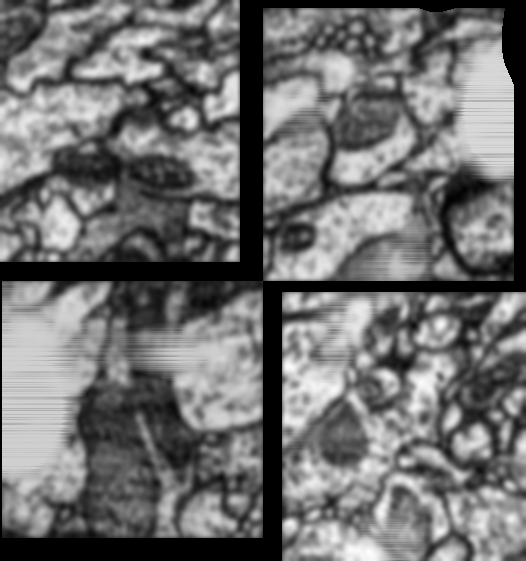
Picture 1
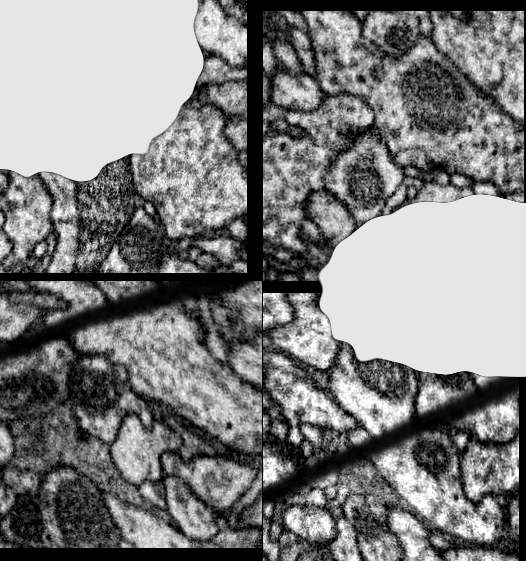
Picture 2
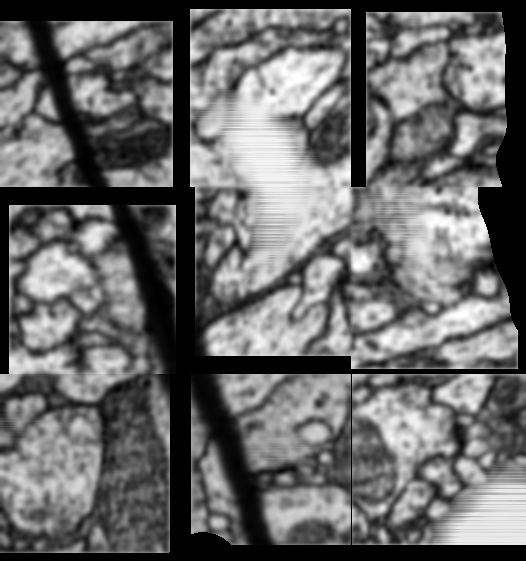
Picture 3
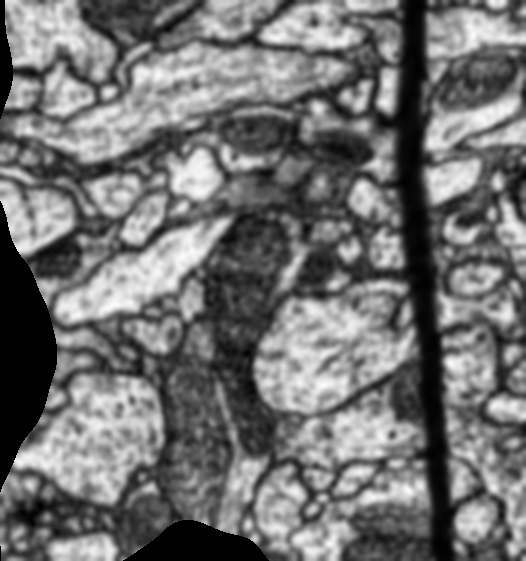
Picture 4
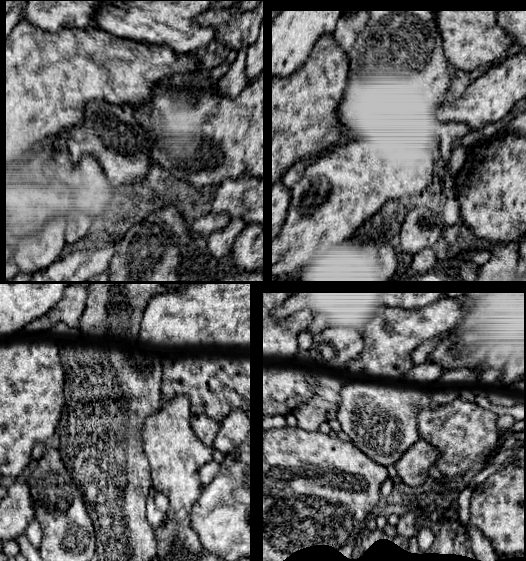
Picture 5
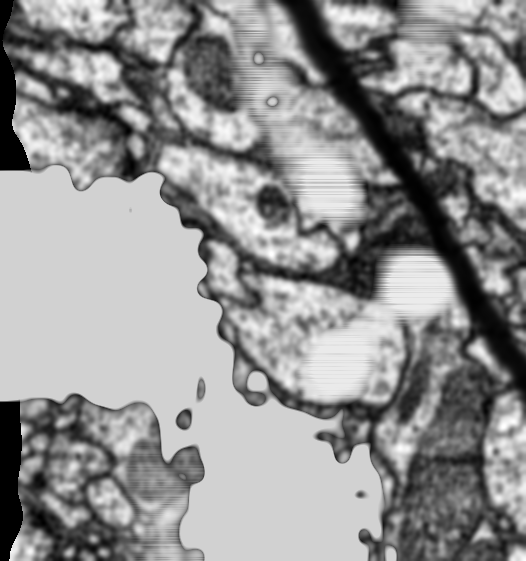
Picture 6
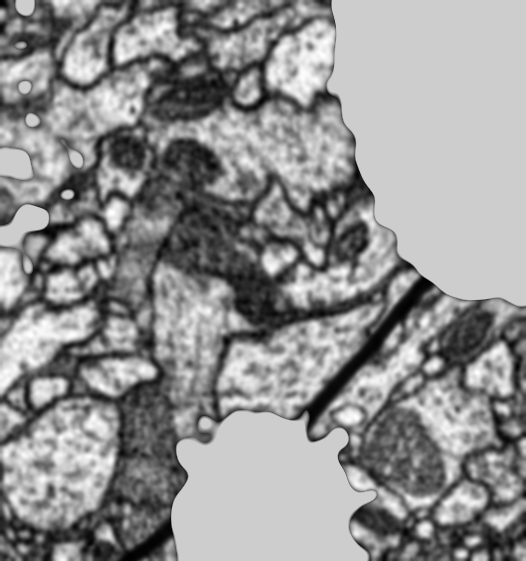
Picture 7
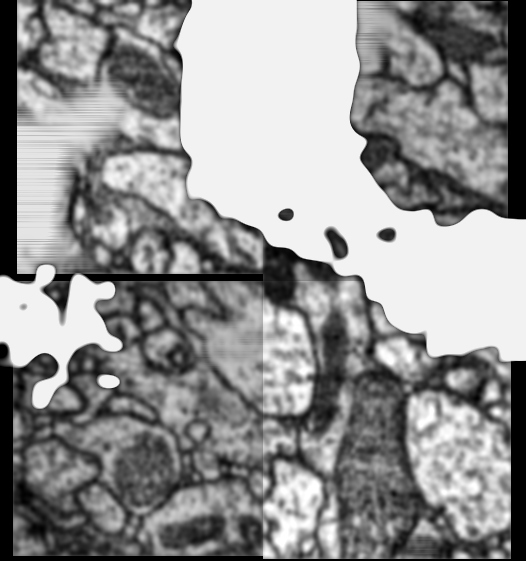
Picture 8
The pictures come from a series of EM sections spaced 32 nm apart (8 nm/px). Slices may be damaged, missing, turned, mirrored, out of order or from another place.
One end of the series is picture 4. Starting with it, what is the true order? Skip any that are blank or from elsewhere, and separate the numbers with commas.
4, 2, 1, 5, 8, 6, 7, 3

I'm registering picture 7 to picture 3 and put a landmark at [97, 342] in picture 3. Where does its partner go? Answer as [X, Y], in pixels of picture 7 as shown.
[111, 309]

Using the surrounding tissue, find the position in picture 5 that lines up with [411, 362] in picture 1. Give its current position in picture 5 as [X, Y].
[378, 319]

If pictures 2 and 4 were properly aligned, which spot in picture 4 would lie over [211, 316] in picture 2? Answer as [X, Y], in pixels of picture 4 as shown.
[112, 62]

